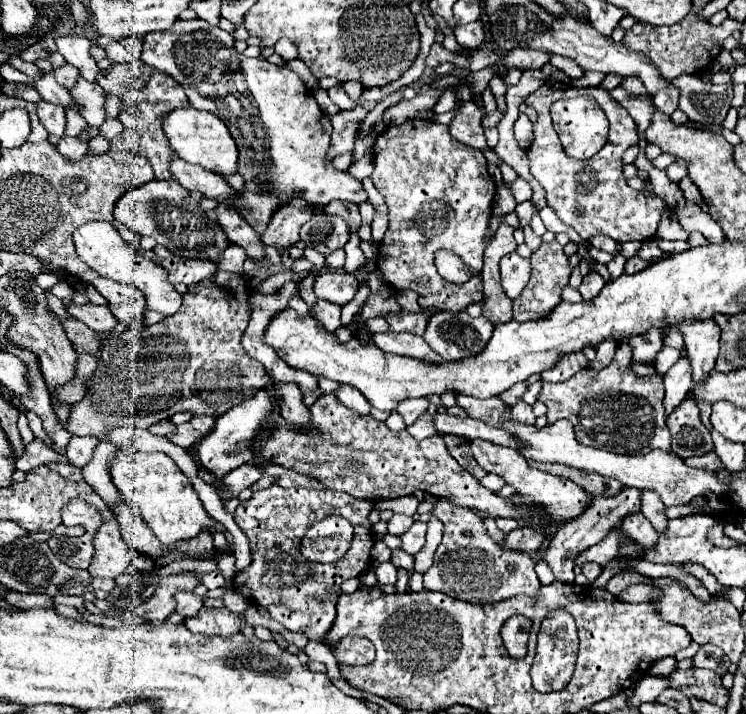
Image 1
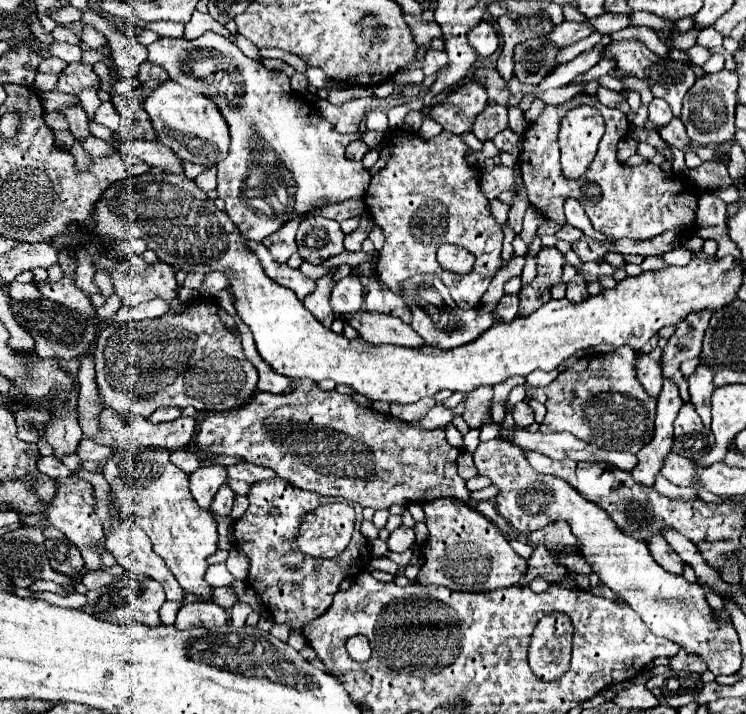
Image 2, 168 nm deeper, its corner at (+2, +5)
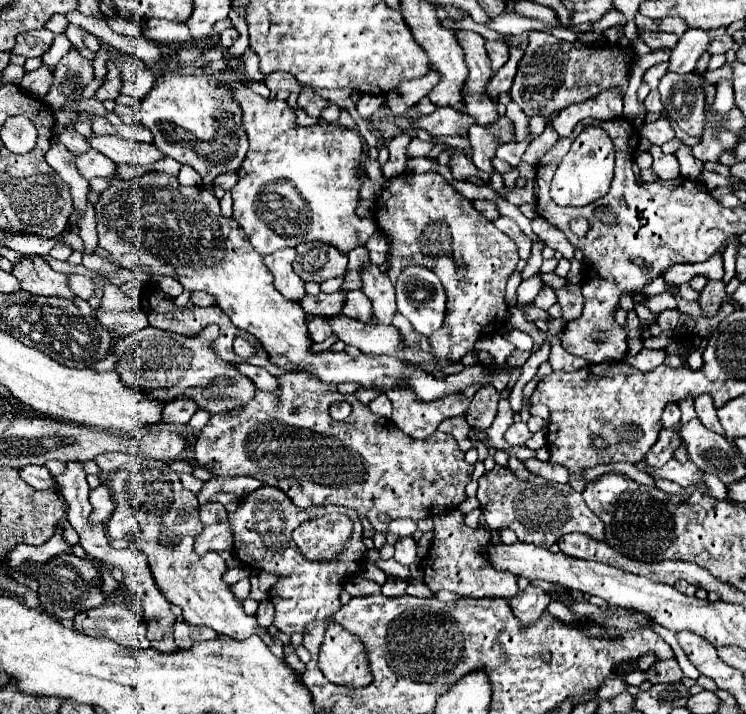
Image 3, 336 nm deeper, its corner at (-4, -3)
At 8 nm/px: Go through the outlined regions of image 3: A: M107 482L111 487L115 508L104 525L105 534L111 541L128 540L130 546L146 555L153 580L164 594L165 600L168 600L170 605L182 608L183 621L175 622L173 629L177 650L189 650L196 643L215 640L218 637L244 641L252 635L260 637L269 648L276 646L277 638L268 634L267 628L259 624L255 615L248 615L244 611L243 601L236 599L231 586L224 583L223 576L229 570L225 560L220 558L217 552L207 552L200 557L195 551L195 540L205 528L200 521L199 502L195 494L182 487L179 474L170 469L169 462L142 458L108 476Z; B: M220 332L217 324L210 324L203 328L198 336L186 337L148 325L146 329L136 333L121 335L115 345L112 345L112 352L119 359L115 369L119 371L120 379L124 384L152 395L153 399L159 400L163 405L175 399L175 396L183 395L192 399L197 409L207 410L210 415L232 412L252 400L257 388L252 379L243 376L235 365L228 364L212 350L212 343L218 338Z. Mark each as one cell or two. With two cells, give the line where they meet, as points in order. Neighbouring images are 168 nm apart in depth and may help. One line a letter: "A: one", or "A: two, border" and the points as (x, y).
A: two, border (182, 621), (192, 625), (210, 627), (219, 636)
B: one

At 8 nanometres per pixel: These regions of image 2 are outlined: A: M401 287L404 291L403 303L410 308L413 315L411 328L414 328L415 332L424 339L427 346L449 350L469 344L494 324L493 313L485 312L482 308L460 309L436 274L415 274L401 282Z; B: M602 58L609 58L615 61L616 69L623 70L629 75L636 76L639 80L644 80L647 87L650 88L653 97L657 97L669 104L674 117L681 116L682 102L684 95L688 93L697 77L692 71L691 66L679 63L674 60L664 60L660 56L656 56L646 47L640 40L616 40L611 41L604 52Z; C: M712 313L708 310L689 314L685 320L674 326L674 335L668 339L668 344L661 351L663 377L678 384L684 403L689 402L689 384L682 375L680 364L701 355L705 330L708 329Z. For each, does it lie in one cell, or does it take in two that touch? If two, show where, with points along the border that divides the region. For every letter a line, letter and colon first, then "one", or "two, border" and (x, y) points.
A: one
B: one
C: one

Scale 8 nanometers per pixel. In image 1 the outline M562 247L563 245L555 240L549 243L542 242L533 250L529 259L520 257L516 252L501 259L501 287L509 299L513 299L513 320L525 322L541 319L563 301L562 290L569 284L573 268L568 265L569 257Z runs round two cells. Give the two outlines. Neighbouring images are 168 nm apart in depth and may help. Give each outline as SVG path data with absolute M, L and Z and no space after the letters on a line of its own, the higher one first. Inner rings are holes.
M557 241L542 242L533 250L530 258L532 272L530 280L517 299L513 299L513 320L519 322L533 321L548 315L555 305L562 302L561 294L570 281L572 269L568 265L569 257Z
M513 252L501 259L499 268L502 276L501 287L509 299L517 299L530 280L532 266L529 259Z

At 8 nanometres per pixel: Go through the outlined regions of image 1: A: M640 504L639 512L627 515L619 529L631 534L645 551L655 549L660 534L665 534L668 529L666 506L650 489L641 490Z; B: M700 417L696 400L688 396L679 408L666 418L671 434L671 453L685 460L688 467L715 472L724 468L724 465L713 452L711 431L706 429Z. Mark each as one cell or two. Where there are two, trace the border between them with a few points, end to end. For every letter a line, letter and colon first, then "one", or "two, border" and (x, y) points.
A: two, border (639, 511), (649, 523), (659, 534)
B: two, border (712, 452), (699, 456), (689, 456), (685, 460)

